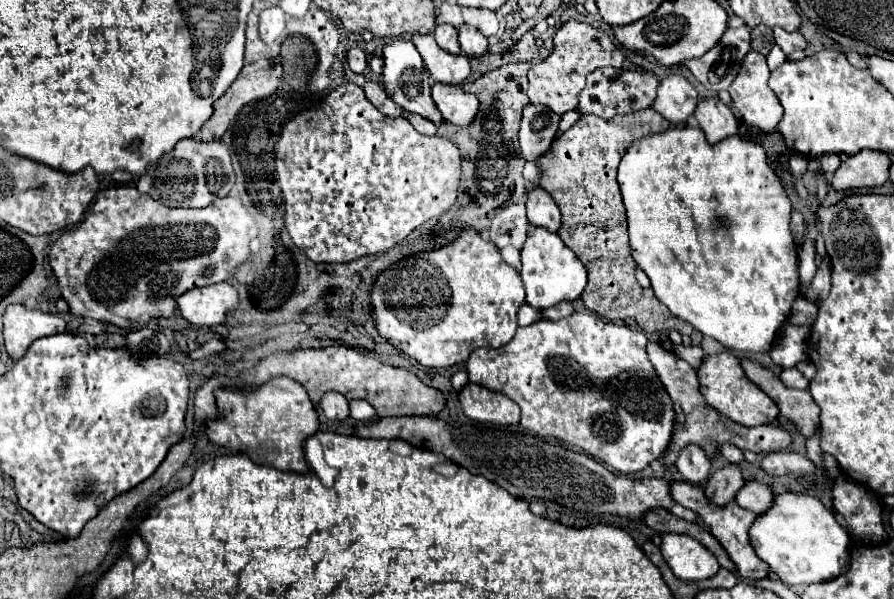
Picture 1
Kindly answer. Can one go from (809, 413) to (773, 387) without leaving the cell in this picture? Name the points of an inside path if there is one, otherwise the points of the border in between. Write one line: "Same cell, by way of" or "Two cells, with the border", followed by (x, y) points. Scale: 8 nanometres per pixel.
Same cell, by way of (790, 400)

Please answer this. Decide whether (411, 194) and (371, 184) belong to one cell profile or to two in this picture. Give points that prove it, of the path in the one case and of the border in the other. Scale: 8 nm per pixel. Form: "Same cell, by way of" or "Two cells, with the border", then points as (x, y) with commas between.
Same cell, by way of (395, 193)

